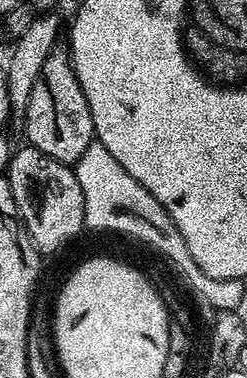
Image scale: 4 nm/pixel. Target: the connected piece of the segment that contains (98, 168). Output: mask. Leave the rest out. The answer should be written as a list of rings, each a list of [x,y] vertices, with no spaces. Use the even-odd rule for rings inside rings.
[[[93,143],[83,150],[83,154],[77,160],[75,171],[79,178],[79,190],[83,190],[83,202],[85,203],[85,228],[102,228],[105,232],[122,232],[133,240],[142,240],[153,248],[158,248],[160,255],[172,264],[174,260],[181,260],[181,242],[177,240],[179,230],[171,222],[167,210],[148,190],[115,158],[111,158],[111,150],[107,150],[102,144]]]

